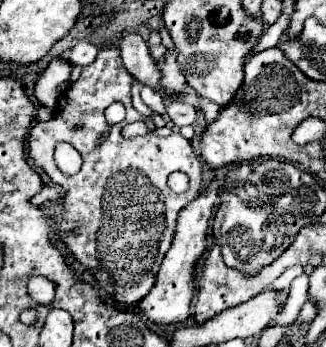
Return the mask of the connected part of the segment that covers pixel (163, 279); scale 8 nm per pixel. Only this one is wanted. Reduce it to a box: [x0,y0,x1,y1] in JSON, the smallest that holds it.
[139,178,219,326]

